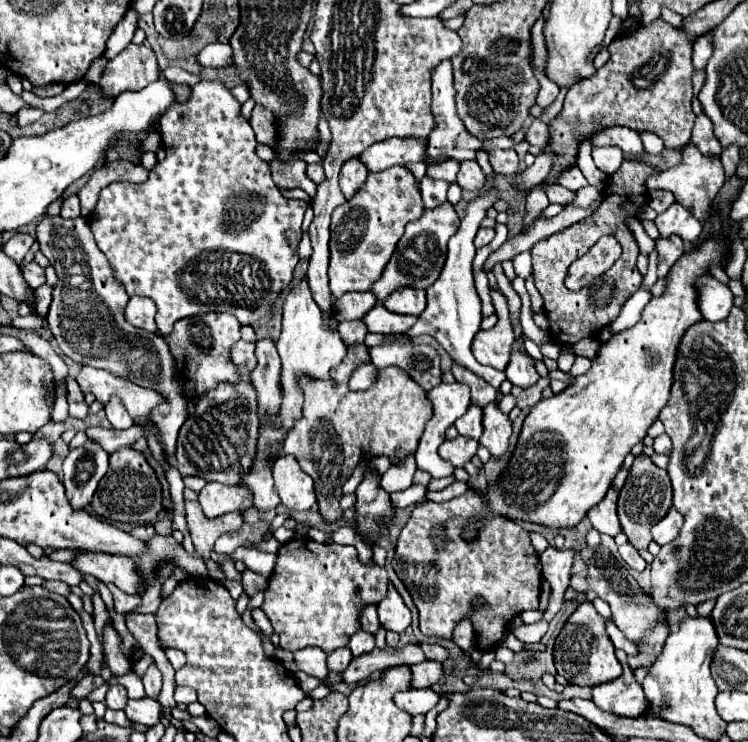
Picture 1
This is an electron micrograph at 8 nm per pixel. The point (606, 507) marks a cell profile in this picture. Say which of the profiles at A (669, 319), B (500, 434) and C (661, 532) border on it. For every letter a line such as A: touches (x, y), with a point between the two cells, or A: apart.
A: touches (605, 493)
B: apart
C: apart

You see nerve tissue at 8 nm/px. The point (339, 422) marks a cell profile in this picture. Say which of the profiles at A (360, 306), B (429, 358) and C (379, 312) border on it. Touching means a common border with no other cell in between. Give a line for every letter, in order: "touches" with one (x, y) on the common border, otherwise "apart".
A: touches (350, 320)
B: touches (407, 376)
C: touches (365, 325)

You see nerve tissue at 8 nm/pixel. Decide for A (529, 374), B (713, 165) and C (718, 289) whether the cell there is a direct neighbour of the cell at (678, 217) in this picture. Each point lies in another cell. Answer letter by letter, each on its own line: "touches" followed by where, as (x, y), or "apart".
A: apart
B: touches (690, 211)
C: apart

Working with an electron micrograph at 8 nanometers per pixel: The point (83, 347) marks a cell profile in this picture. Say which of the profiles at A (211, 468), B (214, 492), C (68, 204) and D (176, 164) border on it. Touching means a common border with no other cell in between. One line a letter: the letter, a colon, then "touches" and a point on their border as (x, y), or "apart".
A: touches (177, 437)
B: apart
C: touches (69, 218)
D: touches (107, 258)

